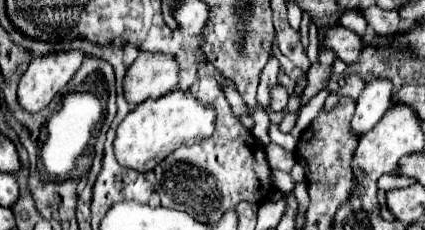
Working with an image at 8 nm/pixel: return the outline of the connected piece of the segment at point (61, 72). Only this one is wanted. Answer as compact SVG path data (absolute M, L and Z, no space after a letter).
M81 50L51 52L31 60L19 82L19 102L27 112L39 112L73 78L83 60Z

